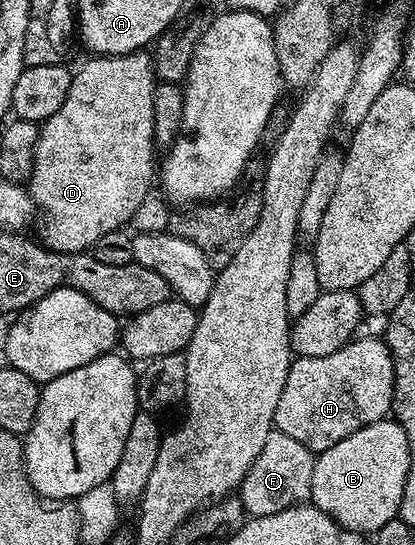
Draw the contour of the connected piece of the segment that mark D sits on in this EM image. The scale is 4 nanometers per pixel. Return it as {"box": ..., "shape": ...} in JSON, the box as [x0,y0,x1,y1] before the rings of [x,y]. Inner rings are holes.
{"box":[27,51,155,252],"shape":[[[148,51],[128,52],[122,56],[98,56],[94,55],[93,60],[89,60],[81,69],[73,72],[71,90],[67,90],[67,98],[63,98],[63,106],[51,114],[40,125],[37,133],[37,146],[35,148],[35,162],[33,163],[33,173],[29,176],[27,187],[29,194],[33,198],[34,205],[43,215],[49,219],[49,225],[45,228],[43,243],[51,252],[83,252],[92,249],[99,238],[108,232],[116,232],[124,229],[132,221],[135,210],[139,202],[148,194],[155,184],[155,160],[153,164],[153,90],[155,87],[155,77],[153,74],[153,58]]]}

